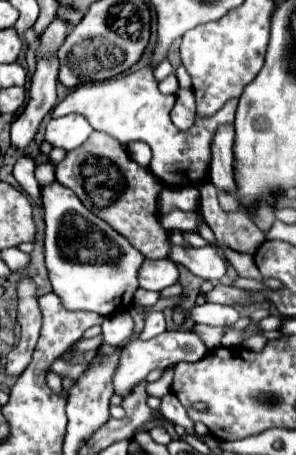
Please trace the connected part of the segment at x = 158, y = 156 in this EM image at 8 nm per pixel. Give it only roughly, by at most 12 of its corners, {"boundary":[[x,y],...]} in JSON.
{"boundary":[[152,70],[78,86],[52,112],[152,148],[166,186],[208,178],[238,100],[178,130]]}

